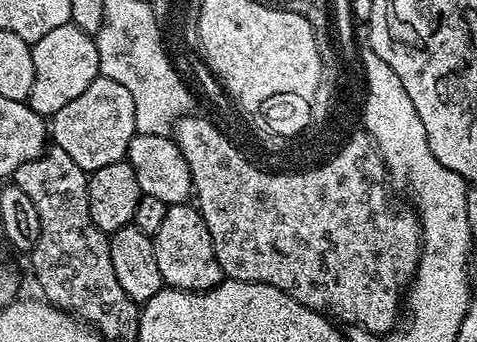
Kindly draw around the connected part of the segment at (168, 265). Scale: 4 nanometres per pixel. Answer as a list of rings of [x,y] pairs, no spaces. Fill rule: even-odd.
[[[188,203],[171,204],[166,213],[166,221],[162,221],[162,229],[152,236],[154,258],[158,261],[158,273],[162,273],[165,284],[177,287],[179,291],[208,291],[222,282],[222,272],[218,265],[218,257],[214,257],[214,241],[210,241],[210,229],[206,229],[206,221],[199,210]]]

